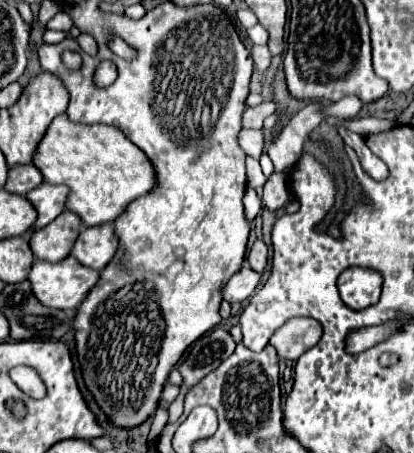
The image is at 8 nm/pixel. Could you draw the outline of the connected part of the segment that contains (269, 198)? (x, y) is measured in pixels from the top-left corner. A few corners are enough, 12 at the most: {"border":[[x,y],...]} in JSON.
{"border":[[274,172],[263,187],[272,211],[290,201],[287,172]]}

